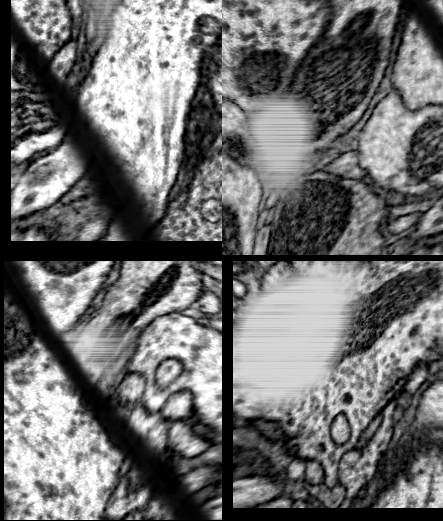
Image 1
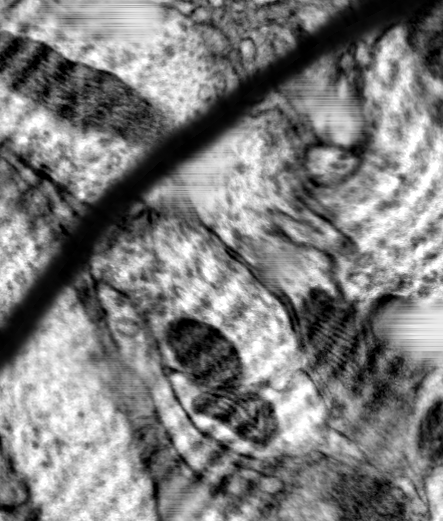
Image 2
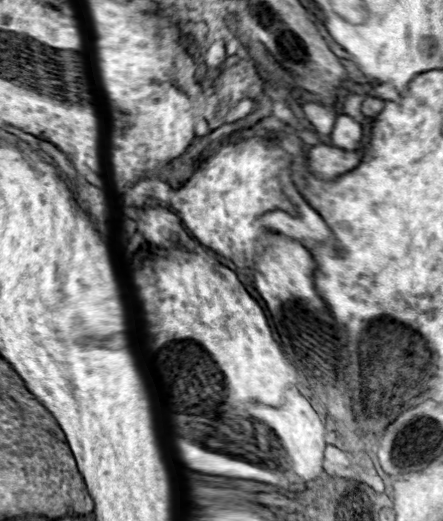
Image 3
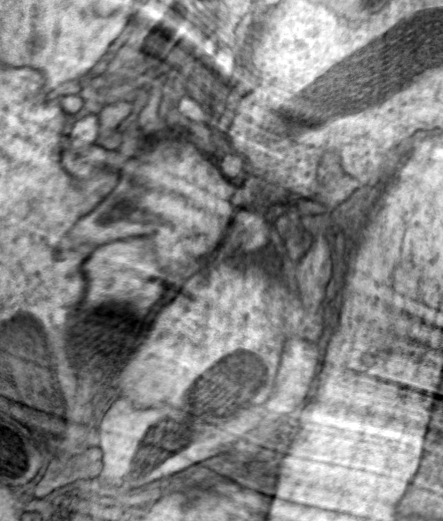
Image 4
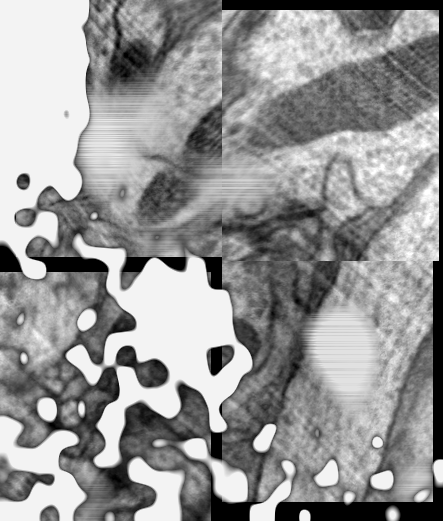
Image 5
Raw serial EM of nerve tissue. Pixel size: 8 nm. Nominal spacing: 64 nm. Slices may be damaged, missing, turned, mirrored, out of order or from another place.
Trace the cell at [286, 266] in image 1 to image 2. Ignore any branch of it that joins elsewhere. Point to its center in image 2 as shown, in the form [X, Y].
[214, 40]

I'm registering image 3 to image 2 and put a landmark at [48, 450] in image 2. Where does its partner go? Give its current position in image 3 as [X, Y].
[109, 461]

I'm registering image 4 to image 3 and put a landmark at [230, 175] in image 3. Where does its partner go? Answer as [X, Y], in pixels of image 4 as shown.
[181, 176]

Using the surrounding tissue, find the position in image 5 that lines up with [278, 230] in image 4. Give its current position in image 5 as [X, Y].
[276, 241]

